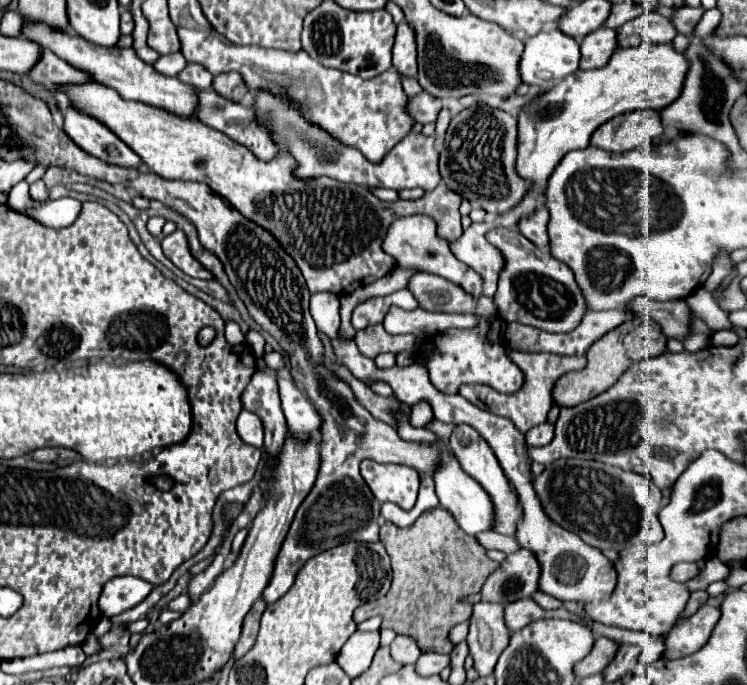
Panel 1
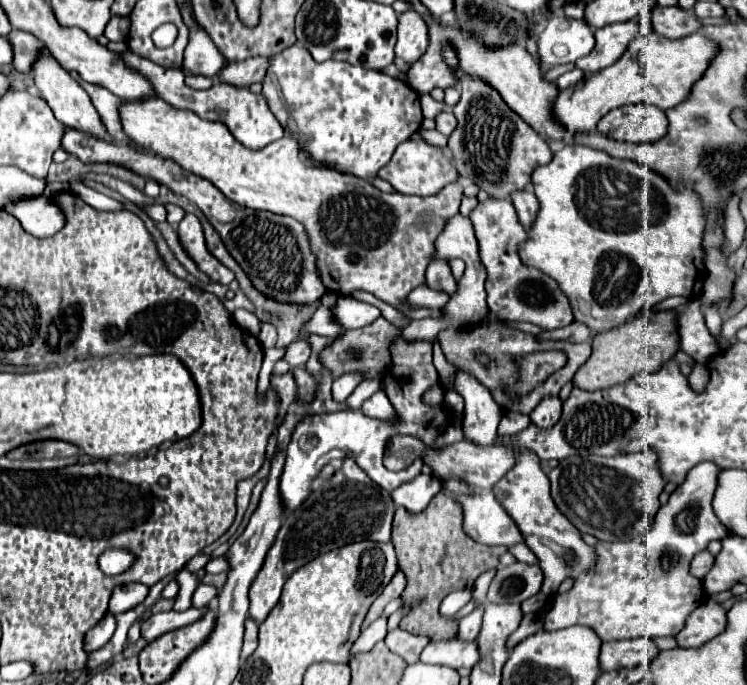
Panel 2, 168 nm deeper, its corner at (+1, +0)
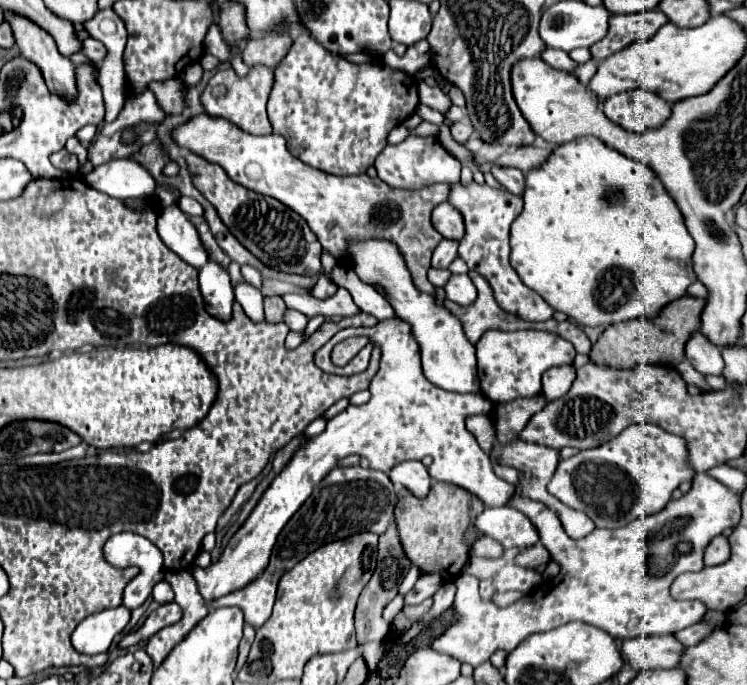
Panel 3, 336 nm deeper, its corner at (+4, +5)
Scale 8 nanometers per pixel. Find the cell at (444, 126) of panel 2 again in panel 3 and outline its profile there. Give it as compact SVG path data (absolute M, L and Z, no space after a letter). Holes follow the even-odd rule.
M468 120L466 122L454 122L450 126L450 130L452 130L452 136L454 136L454 140L458 144L466 144L466 140L470 138L470 134L474 132L474 128L472 128L472 124Z

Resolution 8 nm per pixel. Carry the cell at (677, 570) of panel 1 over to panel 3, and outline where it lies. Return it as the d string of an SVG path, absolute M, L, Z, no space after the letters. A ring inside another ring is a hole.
M716 536L708 548L706 548L706 554L704 554L704 564L706 566L716 566L716 564L722 564L724 560L730 558L730 544L728 544L728 538L726 536Z

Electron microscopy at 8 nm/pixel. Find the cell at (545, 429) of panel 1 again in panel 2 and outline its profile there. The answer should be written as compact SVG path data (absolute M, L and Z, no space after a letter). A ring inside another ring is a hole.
M545 397L533 411L531 411L531 423L539 429L551 429L559 417L561 417L561 401L559 397Z

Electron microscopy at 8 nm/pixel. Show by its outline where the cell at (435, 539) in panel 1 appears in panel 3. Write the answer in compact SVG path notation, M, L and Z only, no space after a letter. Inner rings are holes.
M434 482L426 498L416 498L408 488L402 488L398 492L394 516L404 552L408 552L412 564L416 564L424 574L438 572L446 582L454 582L462 574L470 552L464 544L464 532L482 510L484 502L478 496L472 496L468 490L454 484Z

